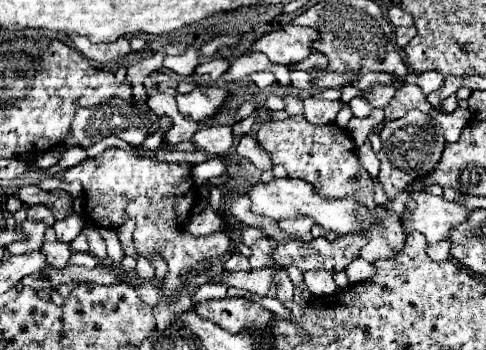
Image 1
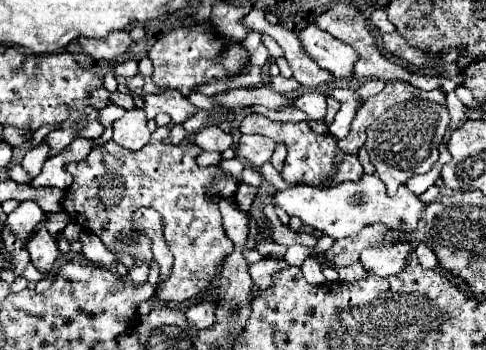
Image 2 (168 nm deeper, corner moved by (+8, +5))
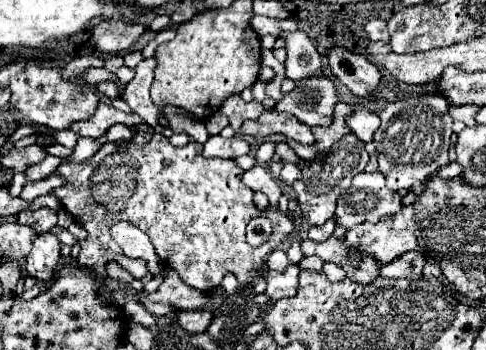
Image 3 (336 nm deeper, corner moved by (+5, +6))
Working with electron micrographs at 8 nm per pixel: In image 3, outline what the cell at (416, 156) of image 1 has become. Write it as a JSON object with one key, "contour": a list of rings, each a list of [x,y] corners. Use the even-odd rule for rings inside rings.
{"contour":[[[421,94],[391,102],[381,112],[381,128],[375,134],[375,146],[379,154],[379,172],[385,176],[389,190],[409,190],[449,164],[451,126],[453,118],[449,116],[449,104],[439,94]]]}

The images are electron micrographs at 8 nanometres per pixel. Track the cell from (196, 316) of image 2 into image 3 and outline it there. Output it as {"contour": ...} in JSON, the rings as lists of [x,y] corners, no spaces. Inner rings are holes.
{"contour":[[[181,310],[177,312],[177,322],[183,330],[191,332],[191,334],[199,334],[205,332],[207,326],[211,324],[213,314],[211,312],[203,312],[203,310]]]}

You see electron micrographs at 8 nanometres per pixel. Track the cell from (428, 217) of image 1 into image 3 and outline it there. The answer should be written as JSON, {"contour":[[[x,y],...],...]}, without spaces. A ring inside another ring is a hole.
{"contour":[[[361,172],[353,178],[353,186],[339,198],[335,216],[345,228],[363,222],[377,222],[383,216],[397,214],[403,208],[401,196],[385,186],[381,172]]]}

